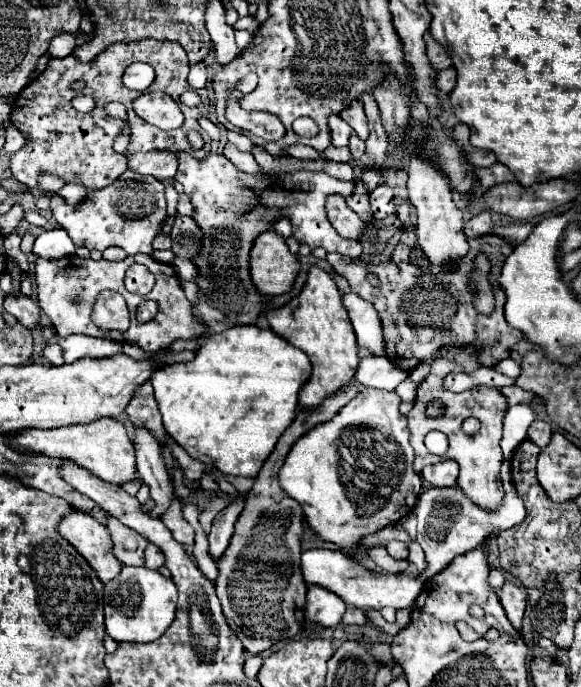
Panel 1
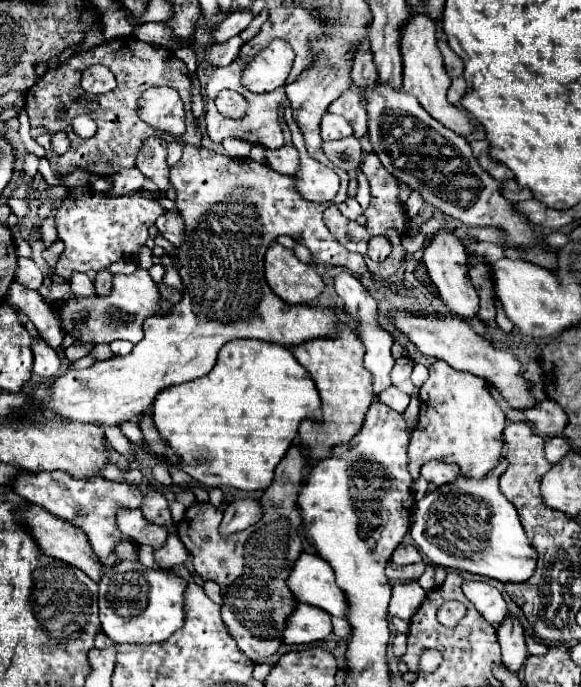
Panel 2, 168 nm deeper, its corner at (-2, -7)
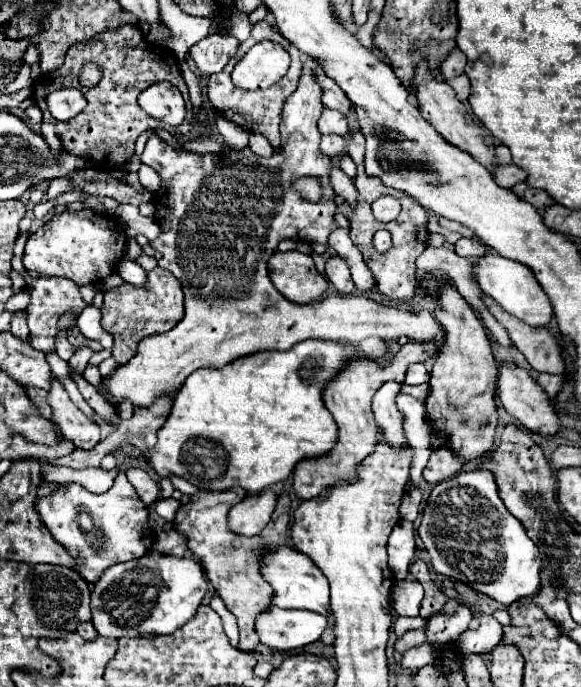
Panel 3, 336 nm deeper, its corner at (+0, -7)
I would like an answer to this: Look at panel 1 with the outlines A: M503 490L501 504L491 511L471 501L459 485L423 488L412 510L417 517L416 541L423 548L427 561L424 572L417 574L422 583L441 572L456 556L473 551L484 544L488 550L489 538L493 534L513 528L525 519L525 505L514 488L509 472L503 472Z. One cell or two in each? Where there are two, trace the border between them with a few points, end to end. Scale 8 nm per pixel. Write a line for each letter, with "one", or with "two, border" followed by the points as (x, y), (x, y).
A: one

